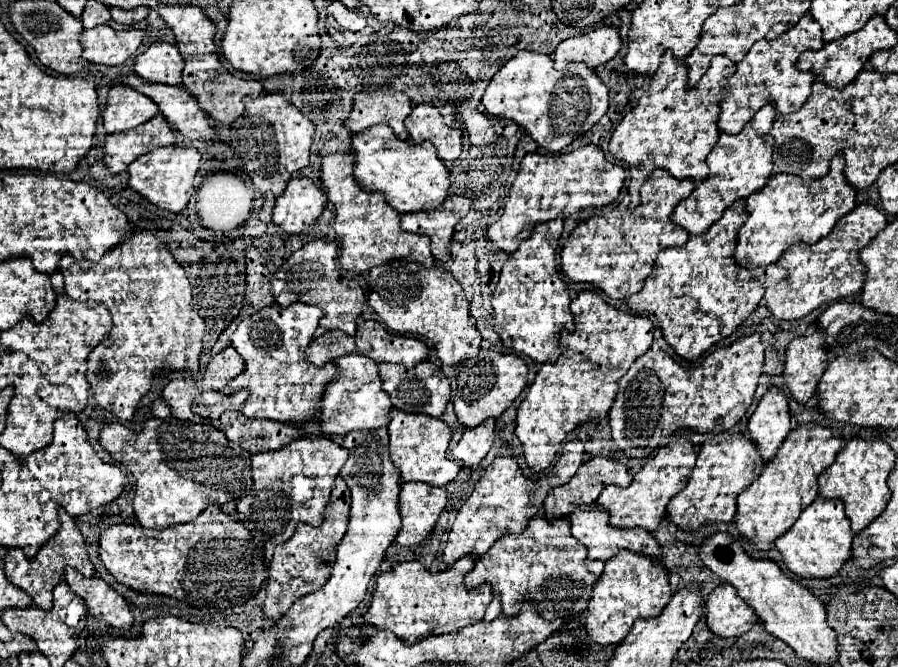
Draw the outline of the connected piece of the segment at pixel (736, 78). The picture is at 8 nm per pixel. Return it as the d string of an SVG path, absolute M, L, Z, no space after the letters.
M806 14L790 32L782 34L778 40L760 40L754 44L744 60L736 64L736 72L730 76L730 80L726 80L728 94L720 102L718 130L724 134L740 134L746 122L766 104L774 104L778 116L798 112L798 108L810 96L814 76L810 76L810 72L798 72L794 64L804 50L820 50L824 46L820 34L822 28L818 28L818 22Z

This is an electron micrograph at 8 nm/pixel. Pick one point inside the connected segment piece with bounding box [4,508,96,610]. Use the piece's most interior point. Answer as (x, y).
(38, 577)

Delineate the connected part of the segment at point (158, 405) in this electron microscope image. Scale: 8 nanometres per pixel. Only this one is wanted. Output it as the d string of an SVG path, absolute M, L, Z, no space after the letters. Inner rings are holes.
M158 399L151 407L151 413L154 417L165 419L171 416L170 407L163 399Z

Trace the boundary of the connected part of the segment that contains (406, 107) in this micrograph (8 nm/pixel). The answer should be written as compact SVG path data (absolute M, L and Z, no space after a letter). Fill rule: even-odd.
M358 92L352 102L352 112L344 120L350 132L362 132L364 128L386 124L392 128L398 140L406 140L408 132L404 128L404 118L412 112L412 104L402 92Z

